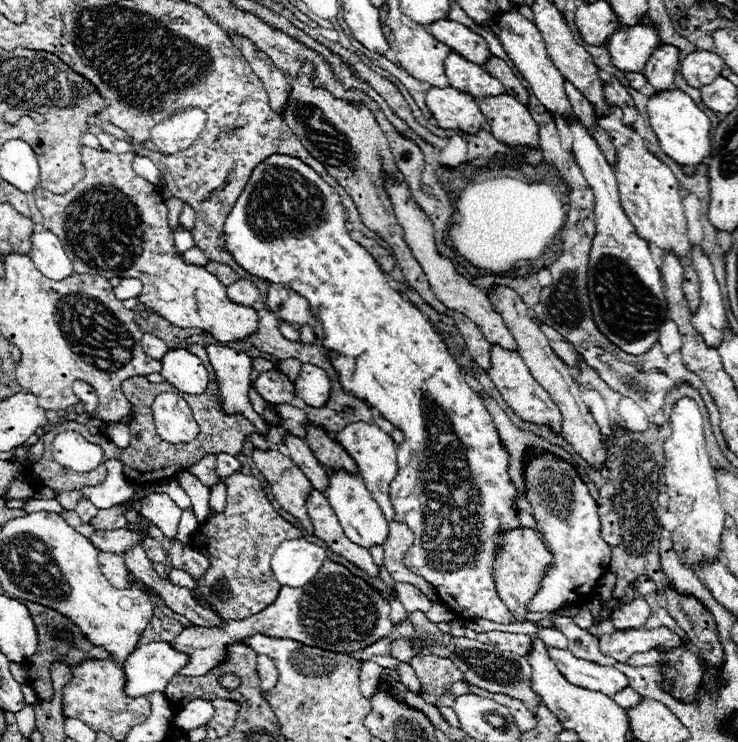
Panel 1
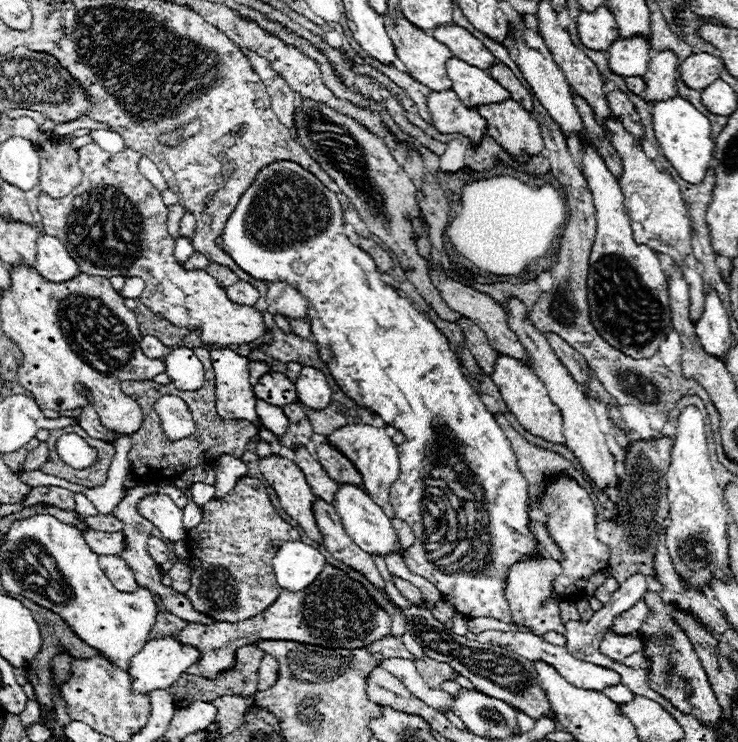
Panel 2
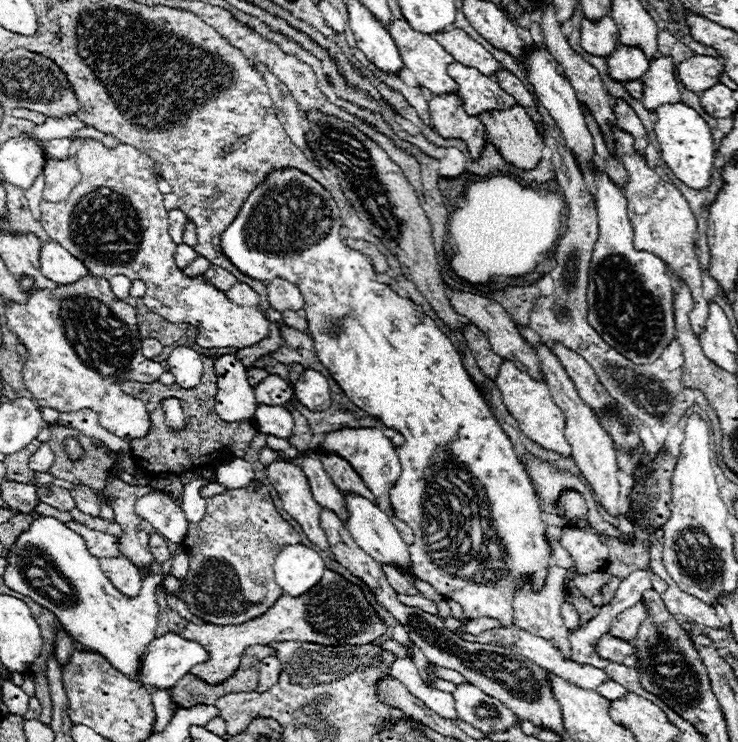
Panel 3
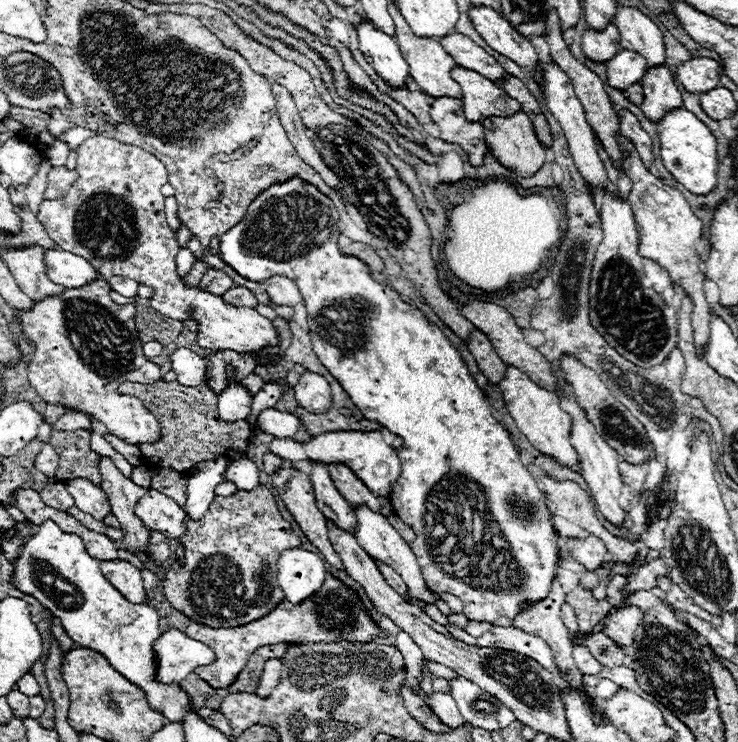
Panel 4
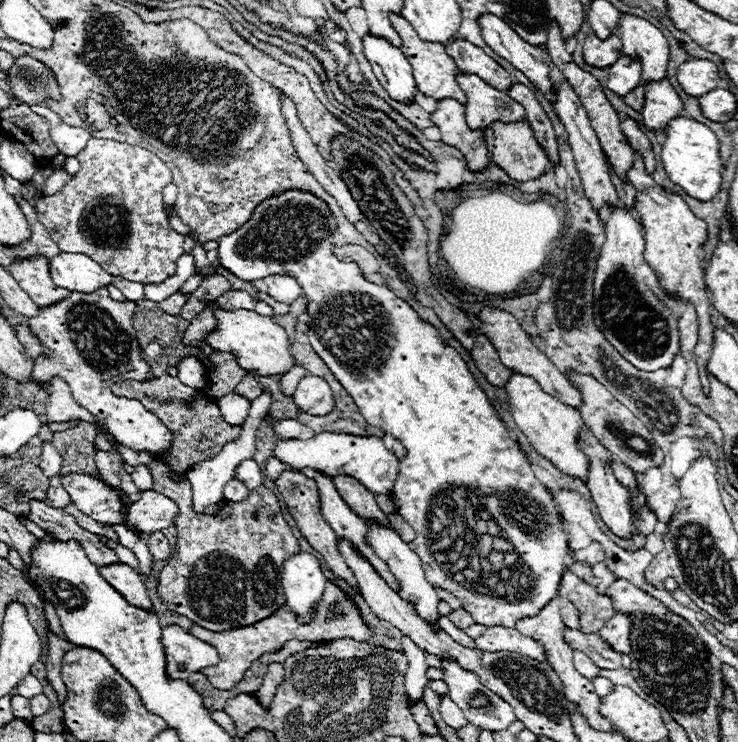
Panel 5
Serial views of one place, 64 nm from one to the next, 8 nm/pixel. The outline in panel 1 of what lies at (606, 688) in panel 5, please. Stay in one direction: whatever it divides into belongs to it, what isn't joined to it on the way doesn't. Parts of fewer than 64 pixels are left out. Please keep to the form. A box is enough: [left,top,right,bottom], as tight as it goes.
[614,688,642,710]

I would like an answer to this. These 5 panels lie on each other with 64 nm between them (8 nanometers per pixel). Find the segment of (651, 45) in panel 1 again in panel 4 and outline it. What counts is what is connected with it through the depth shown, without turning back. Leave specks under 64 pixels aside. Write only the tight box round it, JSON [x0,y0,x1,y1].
[606,50,646,90]

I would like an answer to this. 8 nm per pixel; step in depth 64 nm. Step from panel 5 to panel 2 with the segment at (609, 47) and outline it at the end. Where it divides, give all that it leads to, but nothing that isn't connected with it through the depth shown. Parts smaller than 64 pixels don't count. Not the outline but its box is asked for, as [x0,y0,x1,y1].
[578,6,618,52]

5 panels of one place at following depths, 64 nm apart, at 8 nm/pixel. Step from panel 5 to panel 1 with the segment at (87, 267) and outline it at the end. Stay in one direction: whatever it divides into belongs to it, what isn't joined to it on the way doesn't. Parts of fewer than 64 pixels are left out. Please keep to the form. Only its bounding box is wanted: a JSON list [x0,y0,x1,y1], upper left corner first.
[30,230,74,280]

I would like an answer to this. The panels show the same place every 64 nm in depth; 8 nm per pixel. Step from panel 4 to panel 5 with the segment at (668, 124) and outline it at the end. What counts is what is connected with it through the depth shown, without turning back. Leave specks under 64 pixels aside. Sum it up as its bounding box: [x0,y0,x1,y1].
[662,116,722,200]

